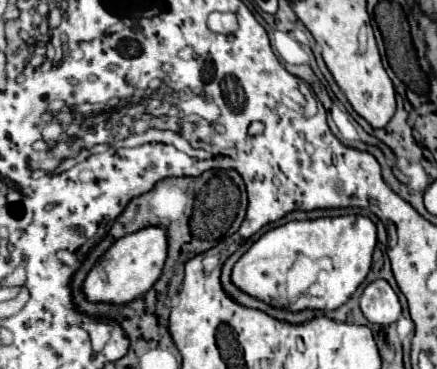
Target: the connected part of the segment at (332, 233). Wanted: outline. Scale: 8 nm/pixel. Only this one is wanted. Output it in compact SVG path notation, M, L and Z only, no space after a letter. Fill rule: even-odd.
M366 215L320 217L290 221L262 235L234 265L232 281L246 293L292 311L336 309L350 299L366 279L378 229Z

